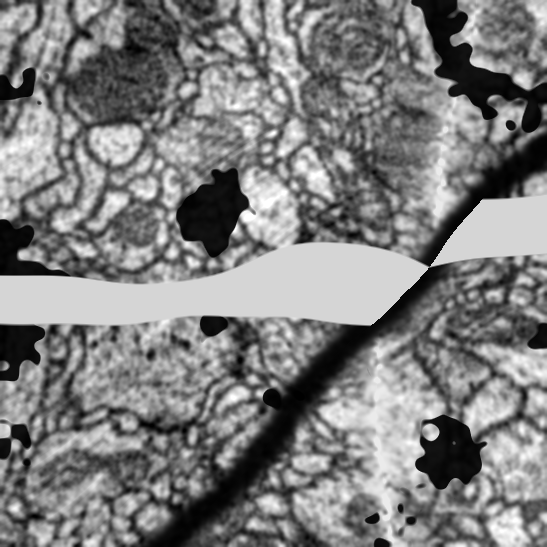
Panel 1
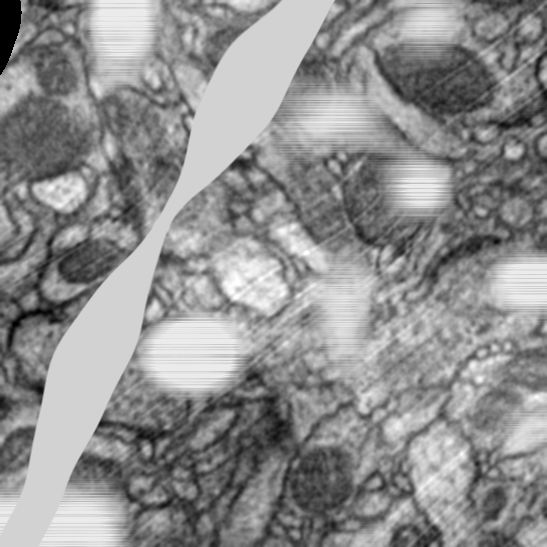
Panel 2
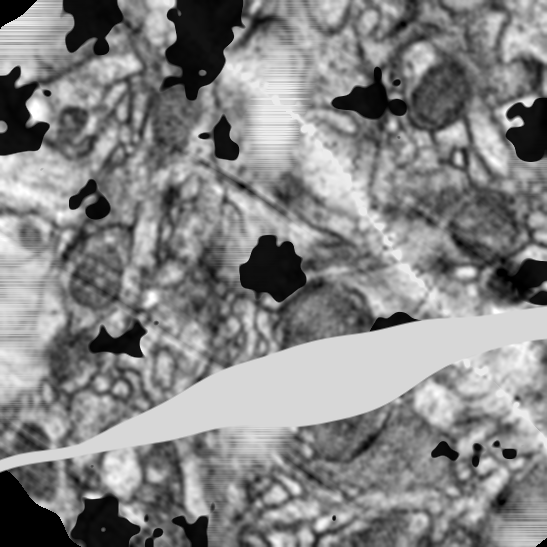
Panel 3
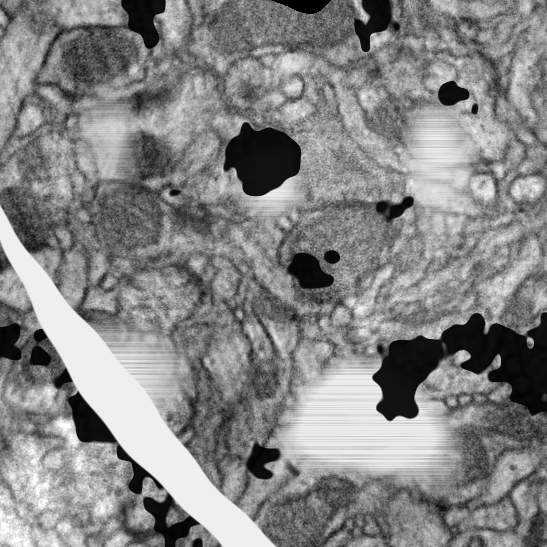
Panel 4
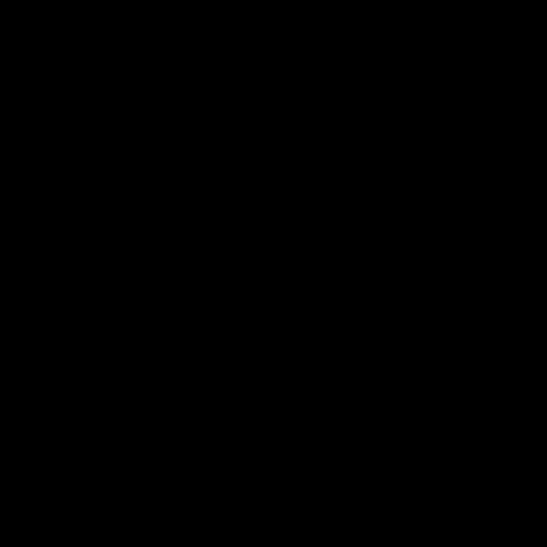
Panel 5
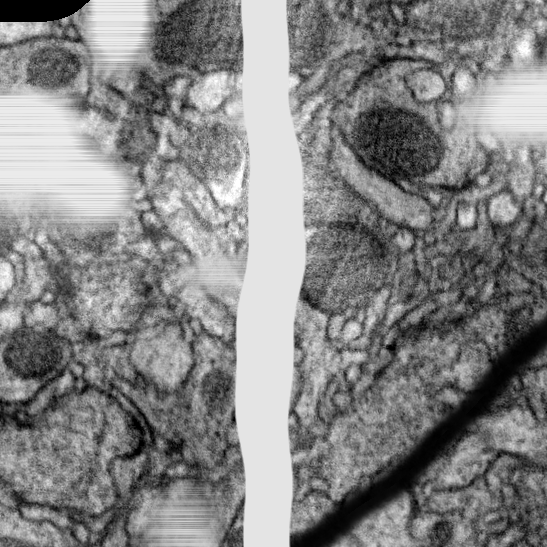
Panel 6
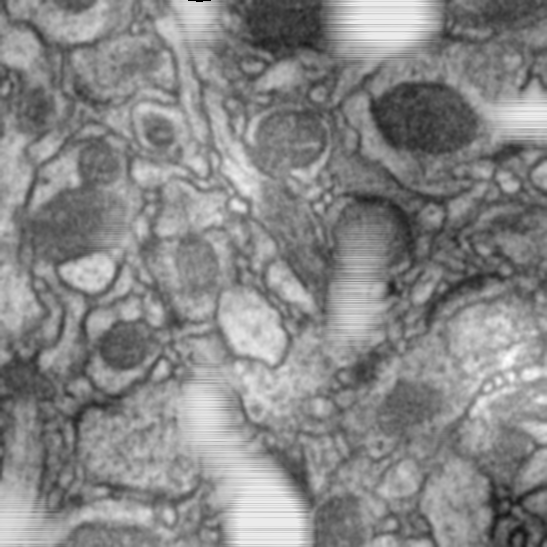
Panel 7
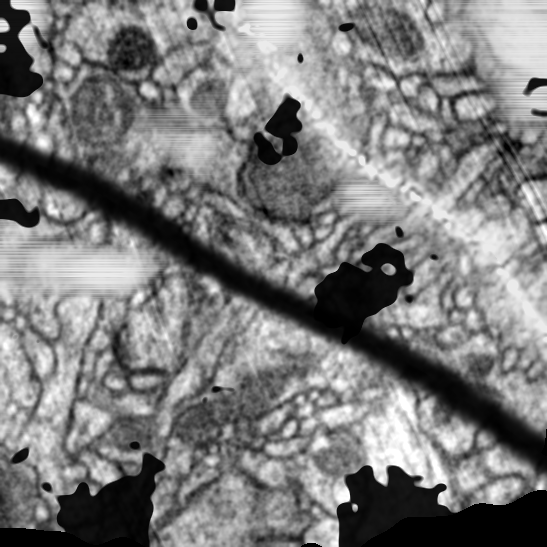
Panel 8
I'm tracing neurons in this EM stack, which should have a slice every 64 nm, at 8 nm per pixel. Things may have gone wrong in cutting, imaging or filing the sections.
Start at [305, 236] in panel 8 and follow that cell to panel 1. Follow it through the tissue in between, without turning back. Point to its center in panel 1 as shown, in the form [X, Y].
[402, 221]

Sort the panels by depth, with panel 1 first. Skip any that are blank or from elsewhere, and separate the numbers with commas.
1, 7, 2, 6, 4, 3, 8

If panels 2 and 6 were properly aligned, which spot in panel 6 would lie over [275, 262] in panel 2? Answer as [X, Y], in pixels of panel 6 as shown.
[176, 327]

